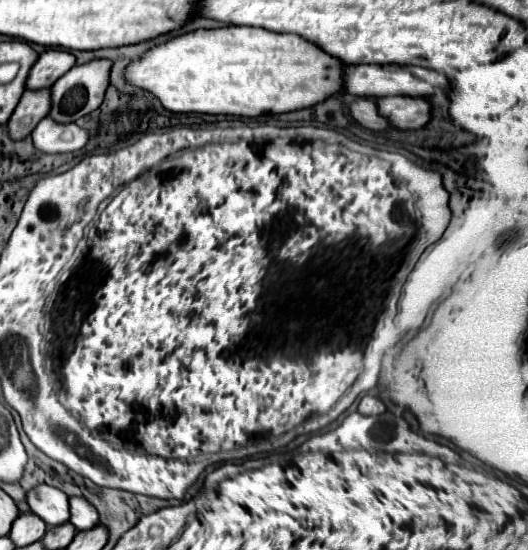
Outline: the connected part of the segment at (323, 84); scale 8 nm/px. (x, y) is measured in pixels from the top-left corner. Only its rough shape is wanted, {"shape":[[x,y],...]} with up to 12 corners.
{"shape":[[195,29],[125,81],[173,113],[257,117],[341,91],[299,35]]}

